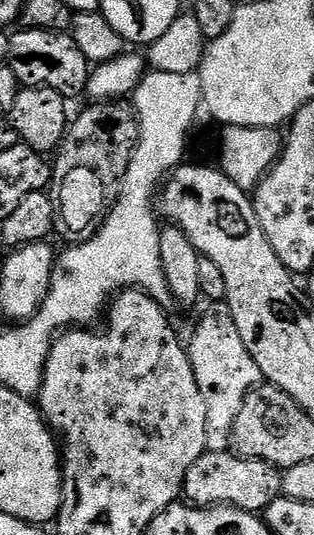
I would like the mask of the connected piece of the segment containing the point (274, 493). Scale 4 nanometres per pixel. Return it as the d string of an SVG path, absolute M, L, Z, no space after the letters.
M231 449L222 452L207 450L202 453L202 457L198 457L198 461L194 461L194 465L190 465L182 495L194 507L219 505L262 513L274 500L281 498L283 489L284 476L281 468L261 459L243 459Z

